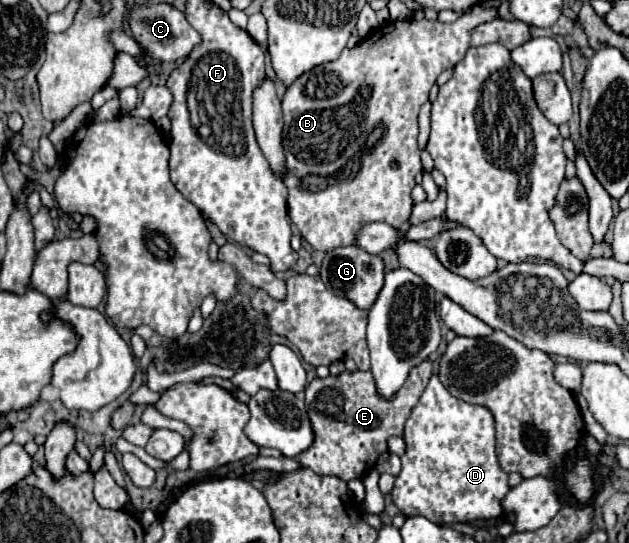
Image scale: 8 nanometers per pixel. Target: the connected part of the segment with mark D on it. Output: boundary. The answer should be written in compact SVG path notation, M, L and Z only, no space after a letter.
M434 374L430 378L424 394L420 396L420 402L414 406L410 418L406 420L404 442L406 442L406 454L400 458L402 460L402 470L396 476L394 490L392 490L392 500L402 510L404 516L424 516L430 522L472 522L472 520L488 520L488 518L504 514L502 512L502 496L506 496L506 492L510 492L510 484L508 484L508 474L502 472L502 466L498 464L498 456L496 456L496 450L494 450L496 448L496 424L494 424L494 416L492 416L490 408L480 406L480 404L468 404L464 400L458 400L456 396L450 396L450 392L440 382L438 374Z

